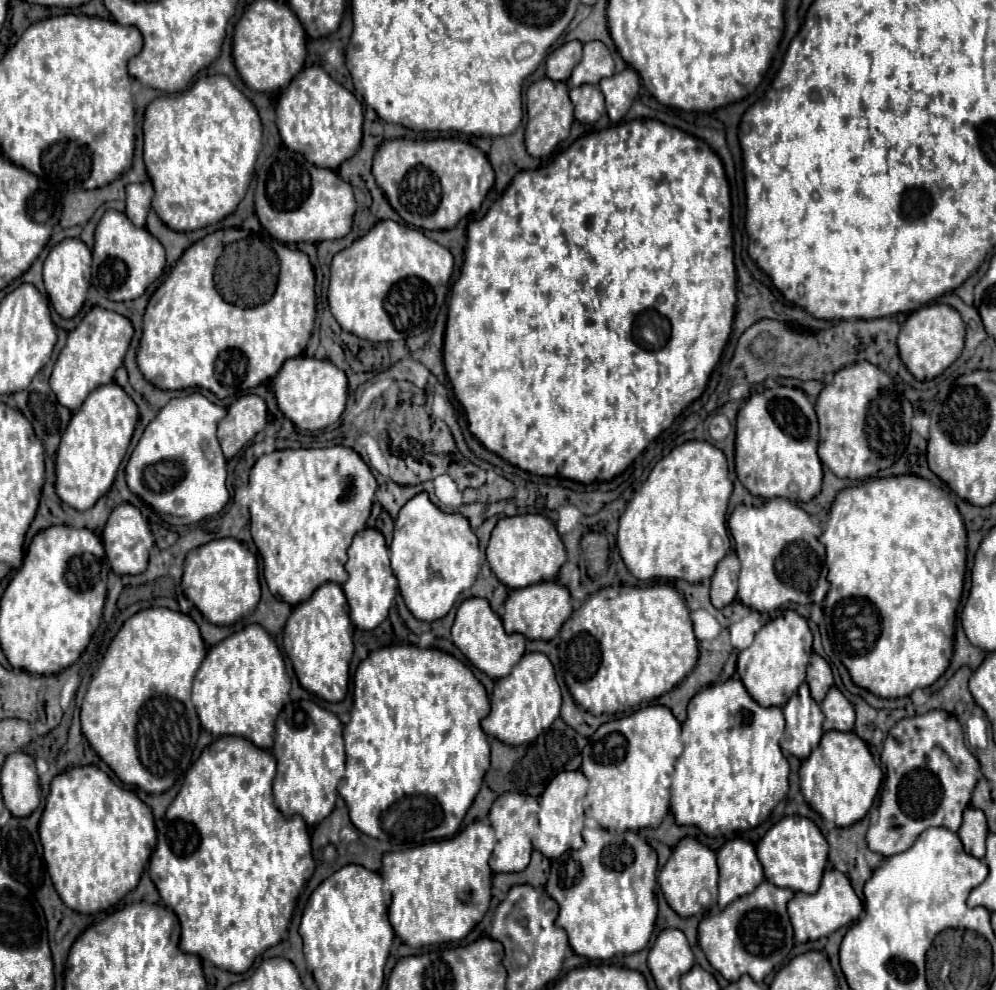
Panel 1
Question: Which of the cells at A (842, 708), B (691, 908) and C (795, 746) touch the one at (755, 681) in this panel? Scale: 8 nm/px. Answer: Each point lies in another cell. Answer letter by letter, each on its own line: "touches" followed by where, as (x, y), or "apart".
A: apart
B: apart
C: touches (792, 694)

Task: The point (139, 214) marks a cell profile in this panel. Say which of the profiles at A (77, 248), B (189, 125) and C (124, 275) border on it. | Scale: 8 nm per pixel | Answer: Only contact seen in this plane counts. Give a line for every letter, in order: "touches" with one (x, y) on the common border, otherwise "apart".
A: apart
B: touches (153, 193)
C: touches (131, 221)

